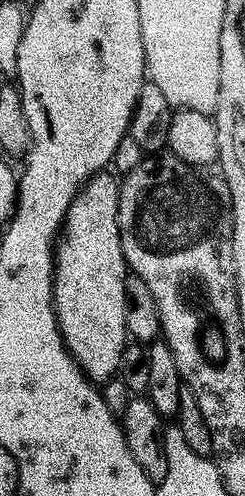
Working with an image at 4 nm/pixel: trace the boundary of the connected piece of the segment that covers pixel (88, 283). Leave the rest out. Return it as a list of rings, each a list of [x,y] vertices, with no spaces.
[[[112,172],[94,173],[69,204],[55,245],[53,310],[57,312],[57,326],[61,329],[61,338],[70,357],[94,383],[108,381],[122,368],[127,344],[127,266],[117,222],[118,188],[118,178]]]

